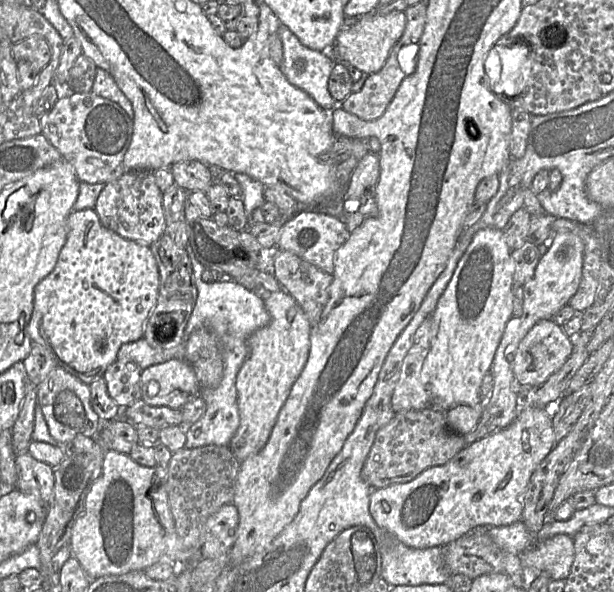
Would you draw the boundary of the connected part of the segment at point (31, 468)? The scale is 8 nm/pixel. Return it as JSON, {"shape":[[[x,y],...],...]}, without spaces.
{"shape":[[[29,452],[17,456],[17,489],[40,497],[48,506],[52,502],[55,477],[54,468],[37,460]]]}

